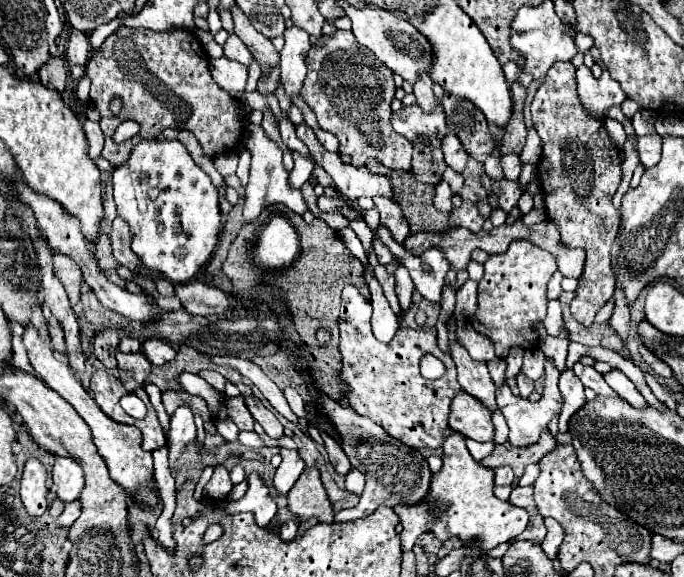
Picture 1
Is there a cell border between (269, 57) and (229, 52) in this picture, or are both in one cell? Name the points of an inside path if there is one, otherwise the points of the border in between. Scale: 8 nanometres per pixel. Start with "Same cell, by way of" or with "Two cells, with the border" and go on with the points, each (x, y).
Two cells, with the border (234, 34), (236, 34), (244, 42), (244, 45), (248, 47), (250, 53), (252, 53), (252, 57), (255, 60)

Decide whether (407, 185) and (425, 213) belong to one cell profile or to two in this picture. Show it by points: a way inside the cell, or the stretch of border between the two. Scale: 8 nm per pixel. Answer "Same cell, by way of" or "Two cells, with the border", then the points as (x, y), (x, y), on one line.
Same cell, by way of (413, 198)

